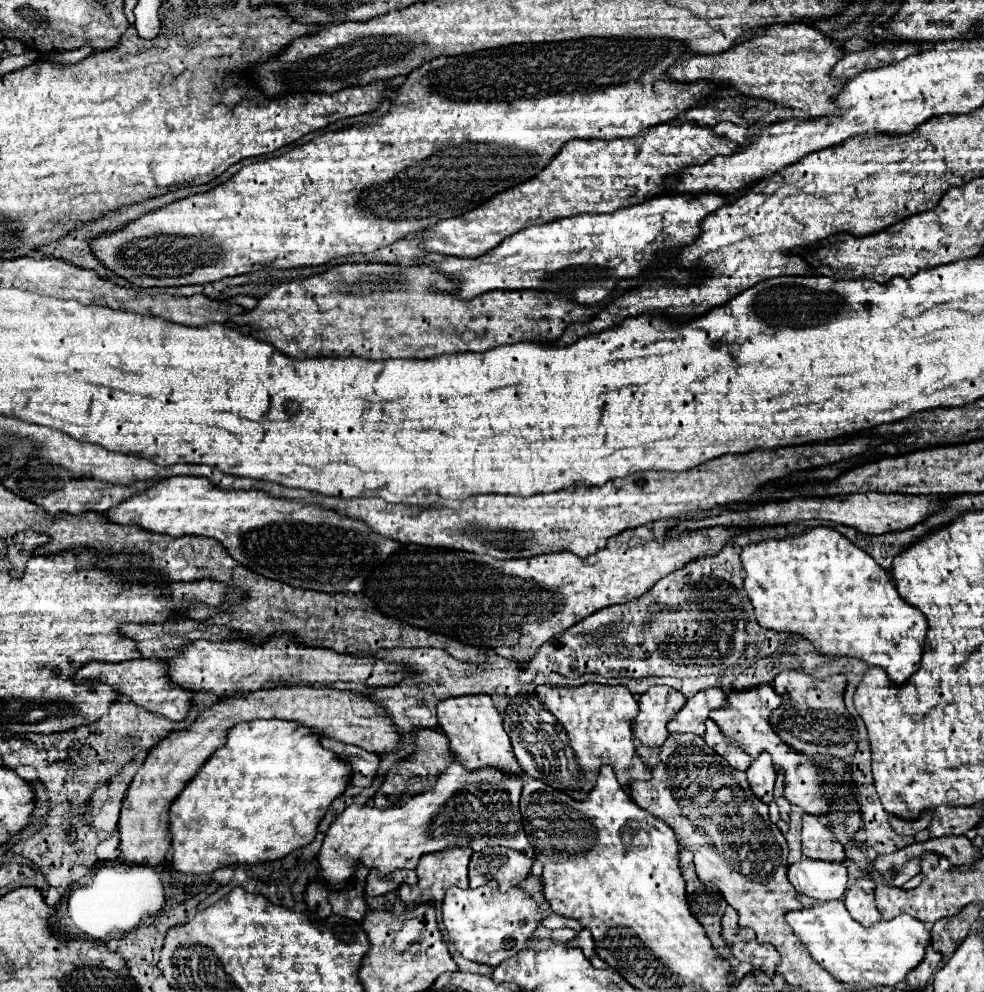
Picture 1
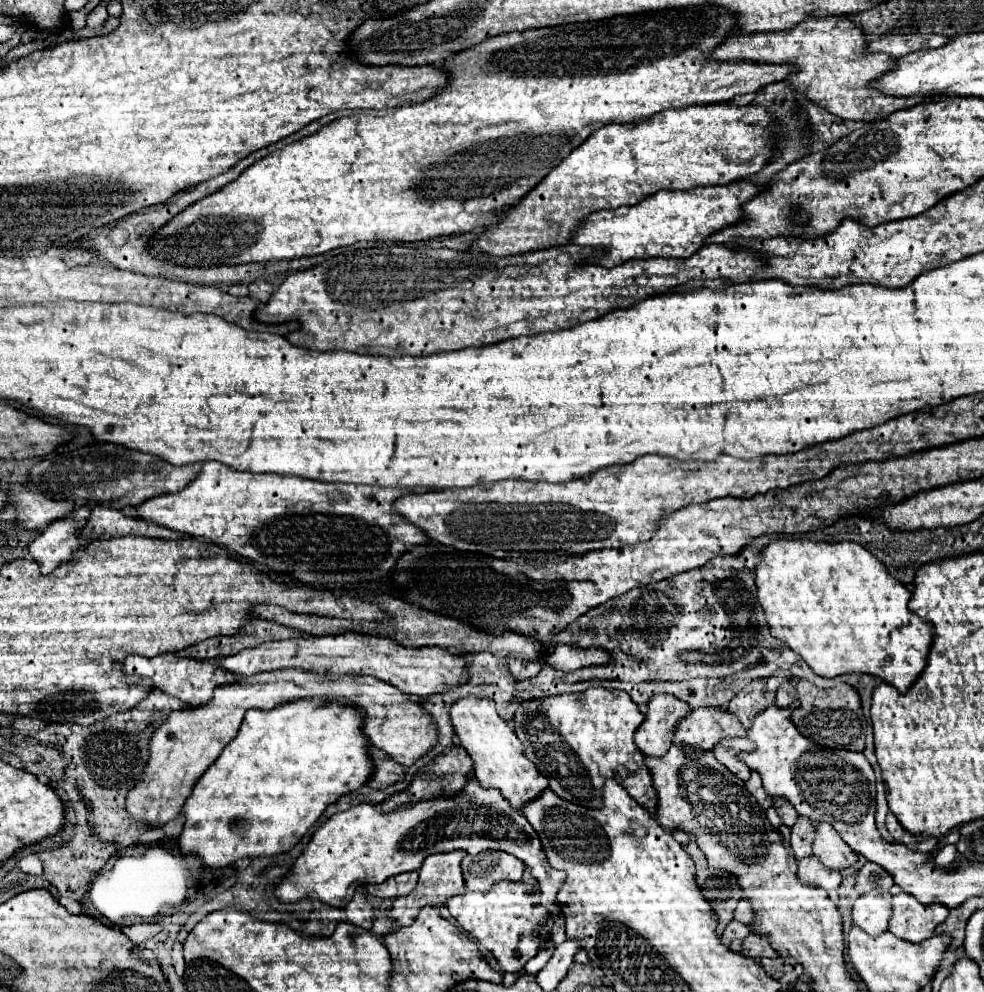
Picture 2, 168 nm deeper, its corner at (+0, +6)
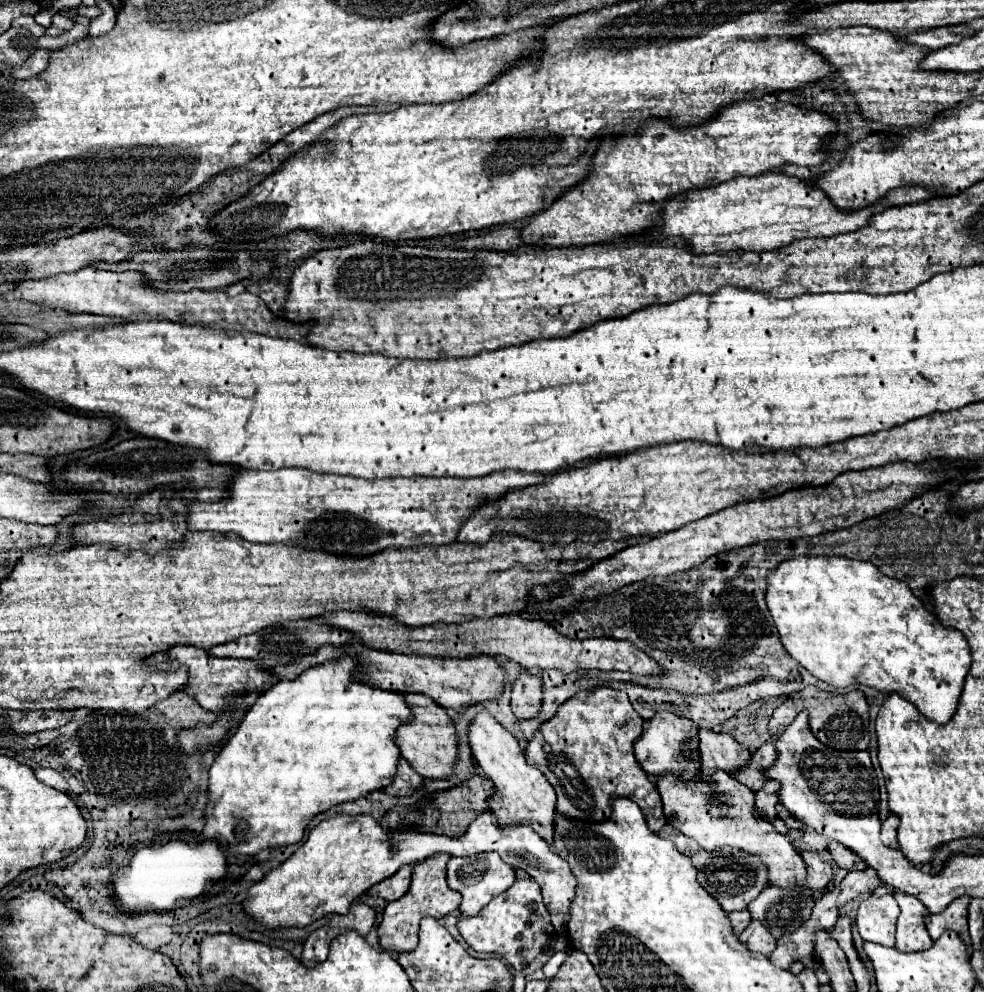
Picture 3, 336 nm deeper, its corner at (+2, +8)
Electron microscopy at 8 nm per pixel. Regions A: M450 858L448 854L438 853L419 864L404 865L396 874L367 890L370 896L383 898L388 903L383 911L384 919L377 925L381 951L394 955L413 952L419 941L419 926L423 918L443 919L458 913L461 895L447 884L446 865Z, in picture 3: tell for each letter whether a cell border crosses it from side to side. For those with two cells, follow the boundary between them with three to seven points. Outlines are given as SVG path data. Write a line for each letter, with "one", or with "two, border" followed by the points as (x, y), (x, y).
A: two, border (413, 865), (408, 889), (398, 899), (388, 903)

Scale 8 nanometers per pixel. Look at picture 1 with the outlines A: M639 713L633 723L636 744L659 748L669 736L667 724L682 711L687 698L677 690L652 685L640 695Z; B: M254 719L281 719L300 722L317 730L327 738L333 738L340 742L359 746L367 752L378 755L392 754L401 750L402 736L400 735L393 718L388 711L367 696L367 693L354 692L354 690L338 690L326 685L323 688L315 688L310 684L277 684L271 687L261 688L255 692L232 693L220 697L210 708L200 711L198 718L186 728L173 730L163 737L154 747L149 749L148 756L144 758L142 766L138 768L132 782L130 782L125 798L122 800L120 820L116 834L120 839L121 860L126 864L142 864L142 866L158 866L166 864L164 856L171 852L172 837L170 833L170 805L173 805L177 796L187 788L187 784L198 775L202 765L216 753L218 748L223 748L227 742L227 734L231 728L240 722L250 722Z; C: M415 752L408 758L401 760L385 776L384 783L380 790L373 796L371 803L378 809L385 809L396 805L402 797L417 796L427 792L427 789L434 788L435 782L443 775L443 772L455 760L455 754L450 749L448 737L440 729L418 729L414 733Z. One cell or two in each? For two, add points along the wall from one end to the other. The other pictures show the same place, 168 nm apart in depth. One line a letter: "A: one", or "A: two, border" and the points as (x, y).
A: one
B: one
C: one

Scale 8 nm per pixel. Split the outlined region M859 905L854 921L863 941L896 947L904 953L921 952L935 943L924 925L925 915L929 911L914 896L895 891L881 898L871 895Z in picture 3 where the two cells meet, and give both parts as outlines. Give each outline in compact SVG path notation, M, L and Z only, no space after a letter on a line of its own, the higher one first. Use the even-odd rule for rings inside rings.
M895 891L893 896L901 908L896 925L895 947L904 953L930 948L935 941L932 941L924 925L925 915L929 913L927 908L920 900L903 892Z
M893 893L881 898L871 895L859 905L854 921L862 940L895 947L896 925L901 908Z

